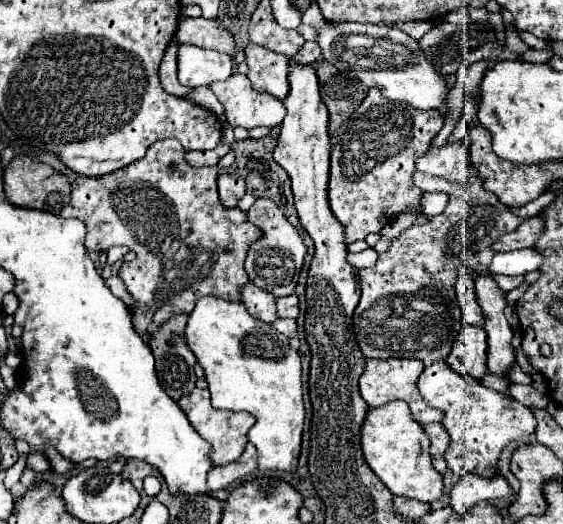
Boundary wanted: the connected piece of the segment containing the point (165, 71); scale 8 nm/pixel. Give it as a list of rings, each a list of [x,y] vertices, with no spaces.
[[[172,41],[166,49],[166,55],[160,63],[160,83],[164,87],[164,91],[168,91],[170,95],[186,95],[190,89],[182,87],[176,79],[176,51],[178,51],[178,41]]]

